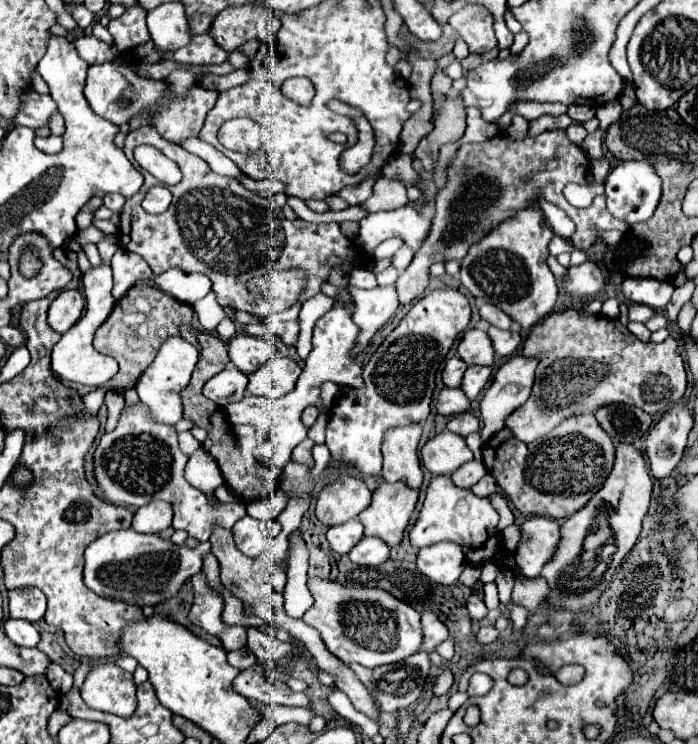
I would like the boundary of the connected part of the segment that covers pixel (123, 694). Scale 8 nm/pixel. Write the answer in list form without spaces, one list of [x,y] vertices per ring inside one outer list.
[[[100,664],[92,668],[92,672],[86,676],[86,682],[80,690],[80,696],[88,708],[110,712],[122,718],[130,718],[136,710],[136,686],[130,672],[124,672],[116,664]]]

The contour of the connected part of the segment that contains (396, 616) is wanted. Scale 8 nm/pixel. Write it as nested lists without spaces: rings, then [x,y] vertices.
[[[308,578],[308,590],[314,596],[314,604],[302,616],[302,620],[318,630],[324,646],[334,656],[338,656],[344,664],[356,662],[366,668],[376,668],[382,664],[396,664],[420,648],[420,642],[422,642],[420,614],[406,602],[392,596],[390,592],[382,588],[348,588],[340,582],[324,580],[324,578]]]

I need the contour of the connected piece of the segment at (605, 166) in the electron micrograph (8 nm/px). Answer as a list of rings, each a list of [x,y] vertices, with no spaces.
[[[592,158],[592,160],[590,160],[590,170],[592,170],[594,178],[604,184],[606,176],[608,176],[608,172],[610,172],[610,162],[608,162],[606,158]]]

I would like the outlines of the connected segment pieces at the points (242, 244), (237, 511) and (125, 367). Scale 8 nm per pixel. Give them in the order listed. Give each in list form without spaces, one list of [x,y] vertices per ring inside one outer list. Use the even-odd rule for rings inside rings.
[[[154,126],[140,128],[138,132],[130,132],[126,136],[124,154],[128,160],[134,160],[132,150],[138,144],[156,146],[162,154],[174,160],[182,170],[182,180],[174,186],[168,186],[168,190],[172,192],[168,210],[162,214],[148,214],[144,212],[141,203],[146,190],[150,186],[156,186],[158,180],[136,166],[136,170],[140,170],[144,176],[144,184],[138,194],[126,198],[126,204],[120,210],[122,246],[130,252],[140,254],[156,275],[172,267],[179,267],[187,273],[206,274],[214,284],[214,294],[222,308],[244,310],[258,316],[260,296],[248,290],[248,280],[254,276],[266,276],[274,270],[292,268],[300,268],[306,272],[306,294],[302,296],[302,300],[308,300],[310,296],[320,292],[320,286],[326,282],[330,268],[334,268],[334,264],[340,264],[354,248],[354,244],[340,232],[338,224],[286,220],[282,210],[272,200],[252,194],[230,176],[212,172],[202,158],[186,152],[178,144],[168,144],[168,140],[164,140]],[[234,200],[246,200],[250,210],[234,206]],[[207,264],[214,264],[214,268]]]
[[[138,402],[134,406],[124,406],[118,426],[100,438],[94,452],[94,474],[98,486],[110,502],[140,508],[150,500],[166,500],[174,508],[174,530],[186,530],[188,536],[196,538],[198,542],[208,542],[210,530],[216,522],[224,528],[232,528],[240,518],[246,516],[246,506],[242,502],[220,502],[218,506],[210,506],[202,492],[186,484],[186,478],[182,476],[186,460],[188,456],[180,450],[176,428],[158,424],[152,418],[150,408]]]
[[[150,282],[132,286],[126,292],[126,296],[114,304],[110,318],[98,328],[94,338],[94,348],[100,350],[100,354],[108,354],[116,358],[120,364],[118,374],[106,384],[106,388],[128,390],[136,386],[138,376],[154,360],[160,342],[166,340],[168,336],[176,336],[180,324],[192,322],[192,314],[194,314],[192,306],[174,300],[170,294],[164,294],[162,290],[156,290]]]

